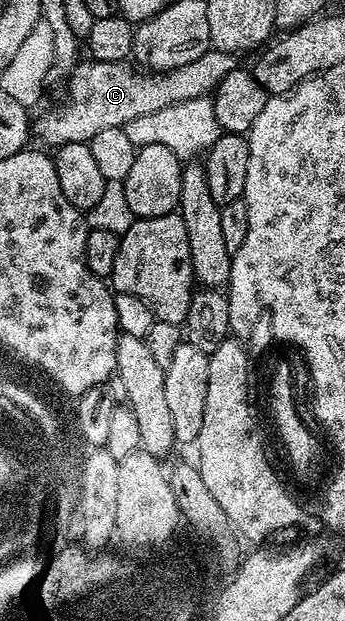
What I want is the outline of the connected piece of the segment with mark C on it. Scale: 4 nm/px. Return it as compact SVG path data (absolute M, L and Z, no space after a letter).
M215 50L169 72L149 72L128 62L81 59L67 82L68 97L64 104L42 113L37 120L35 117L35 139L37 136L41 145L52 144L51 146L70 142L87 144L94 138L94 134L99 134L102 130L123 128L134 122L134 118L142 118L142 114L154 114L158 110L166 110L166 106L215 92L218 82L222 82L222 78L226 78L226 74L237 67L238 60L233 53Z

